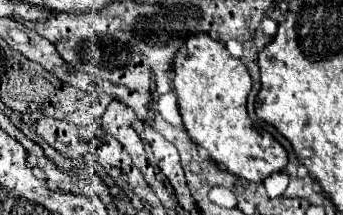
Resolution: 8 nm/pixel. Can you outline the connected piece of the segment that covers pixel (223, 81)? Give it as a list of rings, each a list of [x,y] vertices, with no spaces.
[[[209,34],[189,38],[177,50],[173,70],[173,90],[177,94],[183,126],[189,138],[209,152],[213,162],[247,182],[261,182],[267,174],[285,170],[285,148],[269,132],[255,128],[247,116],[245,102],[251,90],[251,76],[241,60],[231,58],[223,42],[213,40]]]

